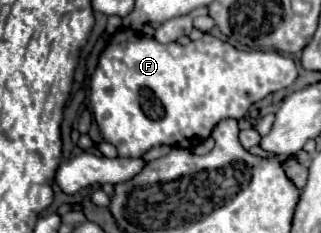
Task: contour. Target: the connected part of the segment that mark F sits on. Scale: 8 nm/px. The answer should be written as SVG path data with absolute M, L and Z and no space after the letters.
M121 27L110 37L98 57L90 79L90 105L104 141L112 143L120 157L140 157L156 145L176 145L192 149L210 137L222 119L242 119L246 111L266 95L290 87L298 77L294 61L278 51L240 51L230 43L204 35L200 41L182 47L178 43L160 45L140 32Z

